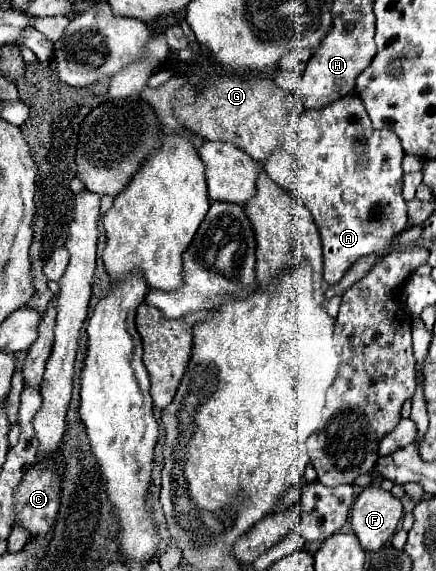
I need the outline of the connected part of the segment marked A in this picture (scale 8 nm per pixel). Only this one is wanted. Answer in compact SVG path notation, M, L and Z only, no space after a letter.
M355 93L325 109L305 111L289 131L281 133L281 143L263 169L311 211L323 243L325 283L339 283L361 257L387 251L391 239L407 227L401 159L399 137L373 129Z

